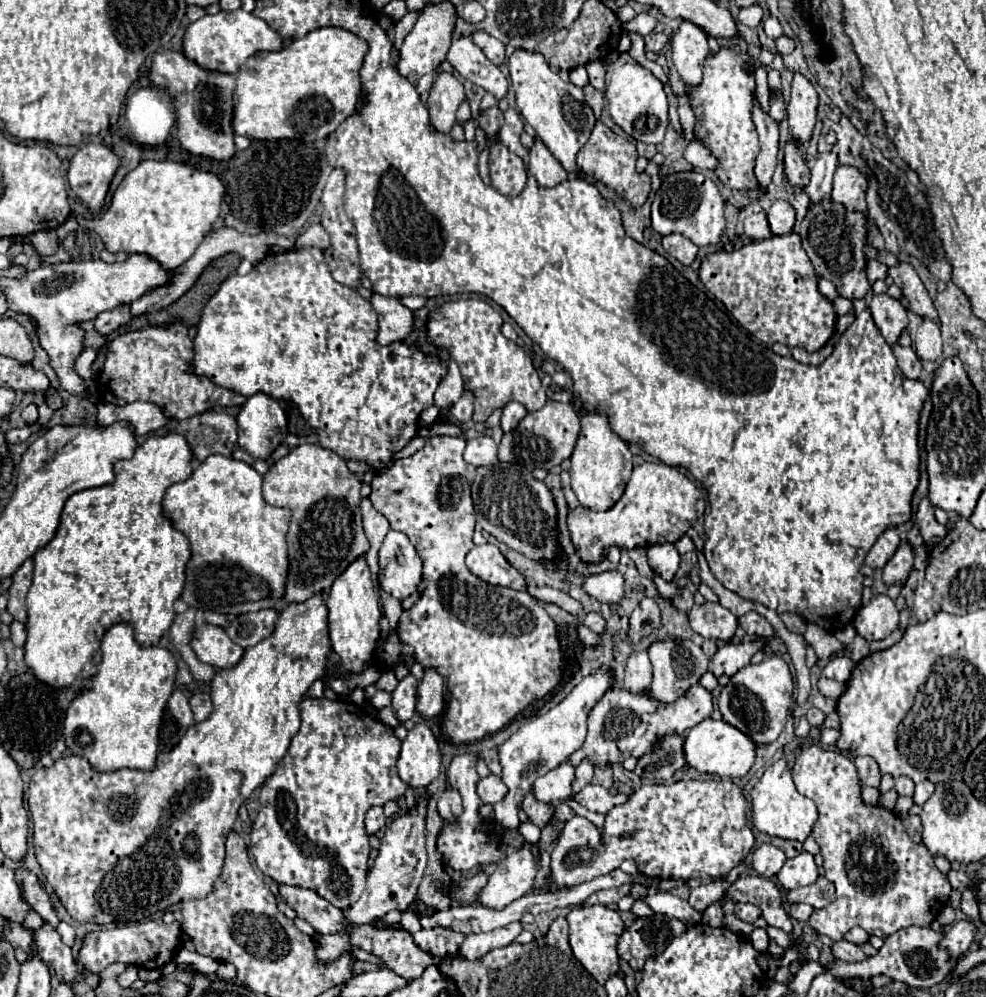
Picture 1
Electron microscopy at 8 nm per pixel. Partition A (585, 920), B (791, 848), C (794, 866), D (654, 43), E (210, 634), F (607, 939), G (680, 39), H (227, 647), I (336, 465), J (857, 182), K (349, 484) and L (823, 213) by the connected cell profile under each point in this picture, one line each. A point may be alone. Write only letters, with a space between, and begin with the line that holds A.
A F
B
C
D
E H
G
I K
J
L

